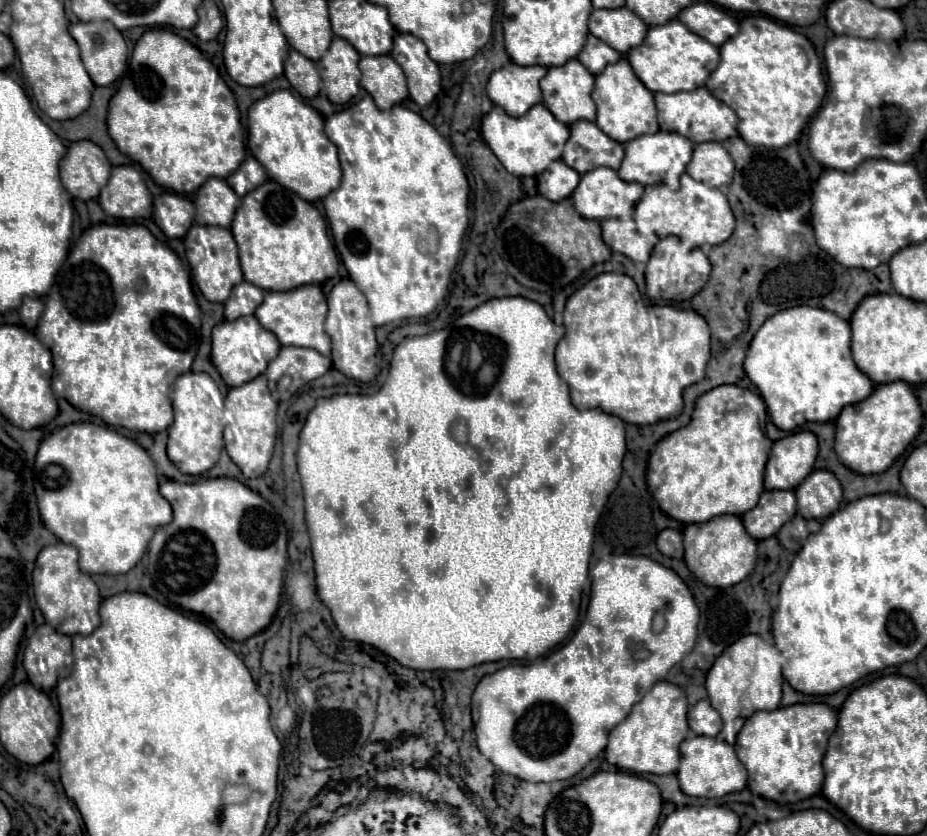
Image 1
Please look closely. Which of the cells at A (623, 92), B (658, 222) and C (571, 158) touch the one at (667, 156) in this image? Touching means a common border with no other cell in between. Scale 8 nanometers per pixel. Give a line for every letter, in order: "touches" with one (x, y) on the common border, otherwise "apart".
A: touches (641, 135)
B: touches (666, 184)
C: touches (622, 158)

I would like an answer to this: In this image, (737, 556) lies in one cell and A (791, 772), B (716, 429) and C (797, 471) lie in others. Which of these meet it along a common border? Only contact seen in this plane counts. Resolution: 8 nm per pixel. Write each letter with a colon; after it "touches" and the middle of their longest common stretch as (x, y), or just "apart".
A: apart
B: touches (713, 517)
C: apart

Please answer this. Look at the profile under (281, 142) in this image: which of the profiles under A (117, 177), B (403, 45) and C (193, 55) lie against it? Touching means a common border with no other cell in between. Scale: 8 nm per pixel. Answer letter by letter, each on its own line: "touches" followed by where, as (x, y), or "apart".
A: apart
B: apart
C: touches (245, 139)

